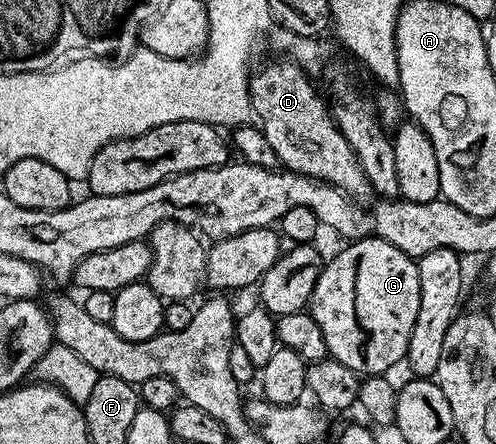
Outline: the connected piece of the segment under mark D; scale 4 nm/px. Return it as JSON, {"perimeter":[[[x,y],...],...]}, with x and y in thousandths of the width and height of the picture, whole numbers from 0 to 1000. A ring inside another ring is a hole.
{"perimeter":[[[569,137],[577,142],[536,142],[528,153],[514,158],[504,173],[504,245],[506,252],[516,261],[520,259],[518,275],[524,279],[532,309],[540,309],[542,322],[548,327],[548,336],[556,336],[556,354],[560,356],[563,369],[579,385],[593,385],[599,394],[619,394],[631,403],[643,403],[649,412],[665,412],[673,421],[683,421],[688,430],[694,432],[706,448],[712,448],[716,457],[724,462],[738,462],[756,446],[756,430],[750,414],[744,412],[742,399],[736,394],[734,381],[728,376],[726,363],[720,358],[718,345],[712,336],[704,331],[702,318],[696,315],[694,304],[679,286],[673,264],[667,259],[667,243],[661,239],[659,225],[649,223],[641,216],[641,205],[637,198],[625,189],[627,171],[619,162],[611,160],[599,142],[591,137]]]}

